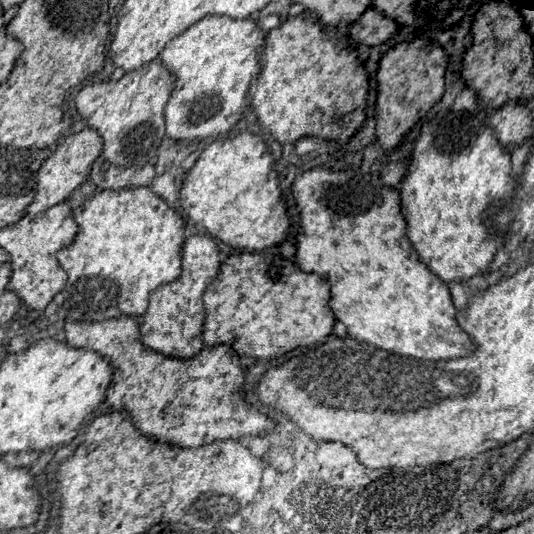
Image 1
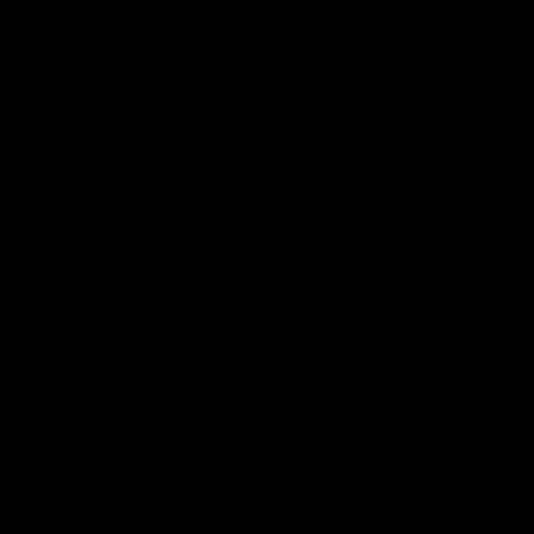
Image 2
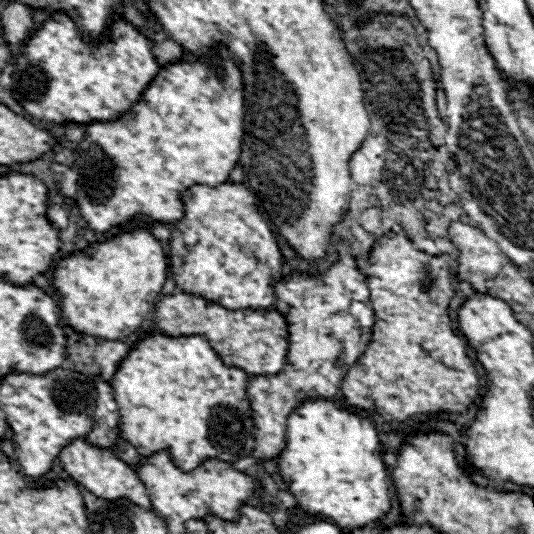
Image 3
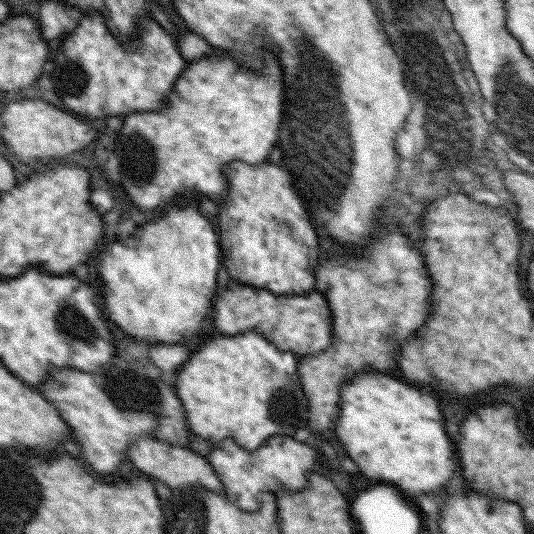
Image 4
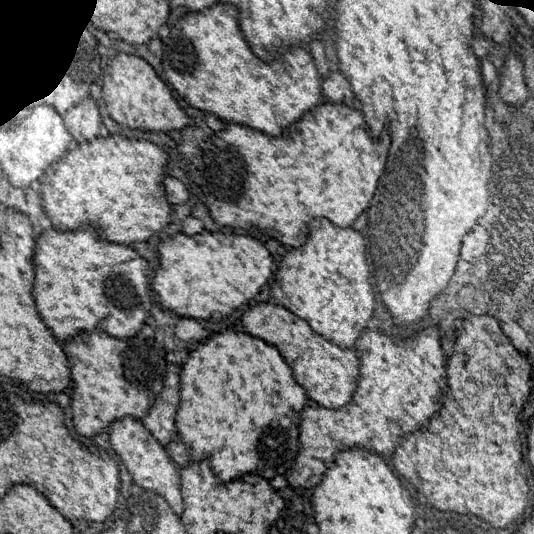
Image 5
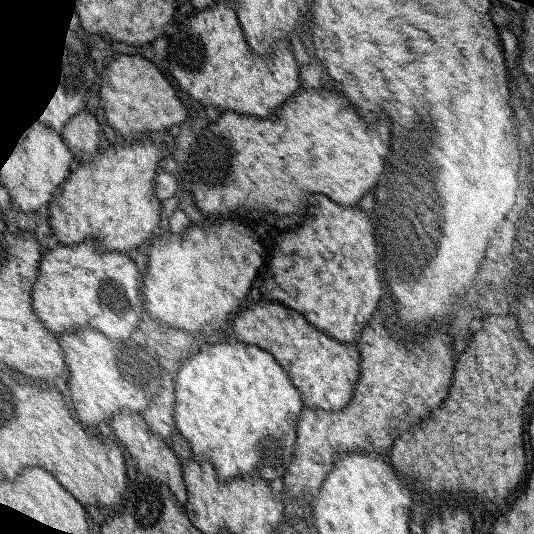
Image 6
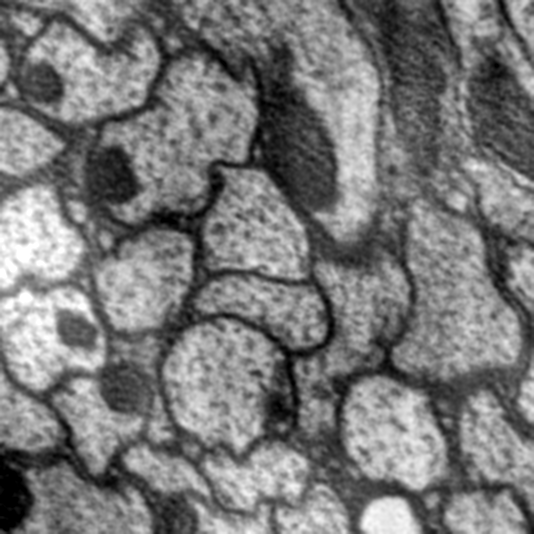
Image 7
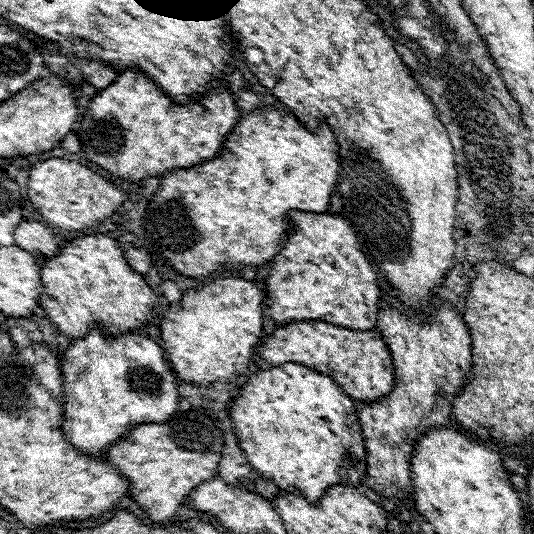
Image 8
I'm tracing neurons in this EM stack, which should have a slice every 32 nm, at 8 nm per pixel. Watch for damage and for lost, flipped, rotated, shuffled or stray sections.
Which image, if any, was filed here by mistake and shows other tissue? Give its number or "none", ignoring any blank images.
none

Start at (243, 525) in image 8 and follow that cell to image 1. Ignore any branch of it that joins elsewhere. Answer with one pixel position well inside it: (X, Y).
(71, 165)

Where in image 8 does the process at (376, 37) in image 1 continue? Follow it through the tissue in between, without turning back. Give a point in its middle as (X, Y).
(36, 239)

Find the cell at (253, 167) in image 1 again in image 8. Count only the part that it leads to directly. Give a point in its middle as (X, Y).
(210, 341)

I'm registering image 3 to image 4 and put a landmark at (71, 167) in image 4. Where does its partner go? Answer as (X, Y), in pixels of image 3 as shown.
(27, 179)

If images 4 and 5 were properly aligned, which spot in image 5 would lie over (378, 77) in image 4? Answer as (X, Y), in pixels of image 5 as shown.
(464, 169)

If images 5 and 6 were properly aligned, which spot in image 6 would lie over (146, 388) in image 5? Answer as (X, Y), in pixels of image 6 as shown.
(141, 384)

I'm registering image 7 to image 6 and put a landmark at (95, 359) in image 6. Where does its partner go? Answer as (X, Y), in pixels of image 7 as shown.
(84, 402)

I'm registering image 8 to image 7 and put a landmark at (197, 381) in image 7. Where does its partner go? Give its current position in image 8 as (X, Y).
(268, 423)

